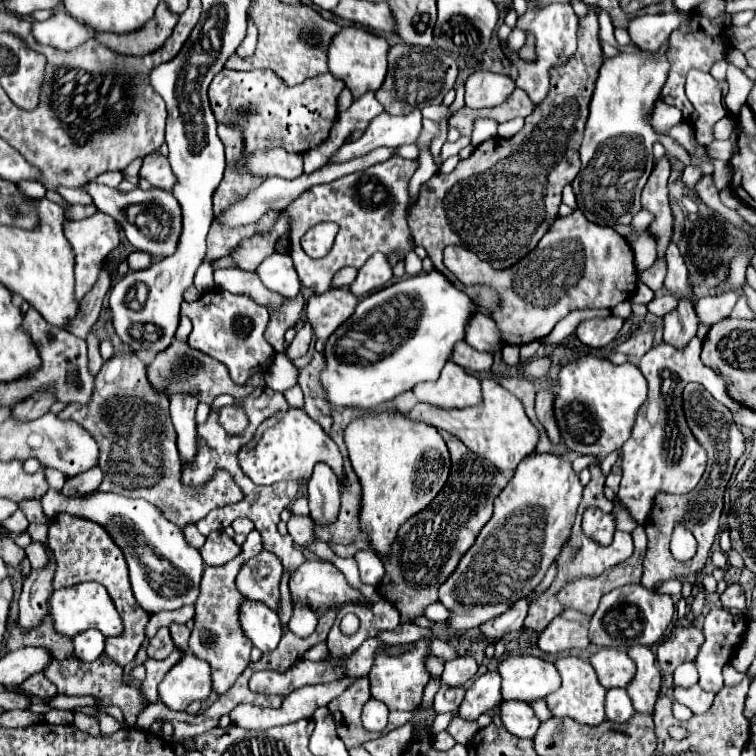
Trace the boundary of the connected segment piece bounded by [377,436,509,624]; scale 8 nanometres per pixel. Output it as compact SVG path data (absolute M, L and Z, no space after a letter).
M447 438L447 448L451 452L451 472L441 494L401 524L389 554L377 554L385 564L385 576L377 584L377 592L399 610L403 624L423 616L425 608L437 602L439 586L455 572L479 530L491 520L493 500L509 482L489 460L465 448L459 438Z

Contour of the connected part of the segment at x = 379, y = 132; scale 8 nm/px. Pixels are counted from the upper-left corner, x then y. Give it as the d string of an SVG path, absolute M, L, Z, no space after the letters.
M413 110L407 116L389 116L383 112L369 124L369 128L359 140L343 144L329 162L331 164L347 162L351 158L365 156L367 152L379 146L415 144L419 134L421 134L421 112L419 110Z

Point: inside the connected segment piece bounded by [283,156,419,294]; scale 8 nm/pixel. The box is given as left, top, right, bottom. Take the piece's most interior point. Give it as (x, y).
(369, 207)

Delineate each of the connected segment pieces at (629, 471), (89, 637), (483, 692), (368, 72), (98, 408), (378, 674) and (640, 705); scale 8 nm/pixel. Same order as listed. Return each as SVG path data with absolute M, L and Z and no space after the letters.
M693 338L683 350L661 342L639 360L639 370L649 382L649 396L639 410L631 438L621 448L623 478L617 492L617 500L637 524L645 524L659 492L689 494L705 472L707 452L689 430L681 404L681 392L689 382L717 382L717 374L701 362L699 354L701 342Z
M85 630L73 638L73 646L75 646L77 658L85 662L93 662L103 654L105 636L99 630Z
M485 672L465 692L465 700L459 706L459 714L465 720L477 720L481 714L497 708L501 698L501 676L499 672Z
M345 26L329 46L329 72L335 78L343 80L345 86L351 90L353 100L357 100L365 92L377 92L381 88L387 74L387 52L389 44L385 38L375 36L363 28Z
M115 354L113 358L109 358L103 364L101 372L95 376L95 390L91 400L87 404L69 404L59 414L59 418L79 422L97 440L101 448L99 468L103 470L103 484L99 490L117 492L133 498L145 498L155 506L161 506L161 510L165 510L165 516L171 518L171 522L181 528L185 524L195 524L215 508L223 508L243 500L241 488L225 470L215 470L213 478L209 478L201 486L185 486L181 482L181 458L177 452L177 434L169 420L169 398L151 386L151 382L147 380L147 364L141 362L135 354Z
M419 640L415 642L415 648L409 650L403 656L387 656L387 654L377 654L375 664L369 672L371 680L371 694L375 700L381 700L389 710L415 710L421 704L423 690L429 682L429 672L425 670L425 658L429 656L429 640Z
M631 646L629 656L637 664L637 678L627 686L627 692L633 700L635 712L649 714L657 702L661 690L661 672L655 664L655 656L645 646Z

